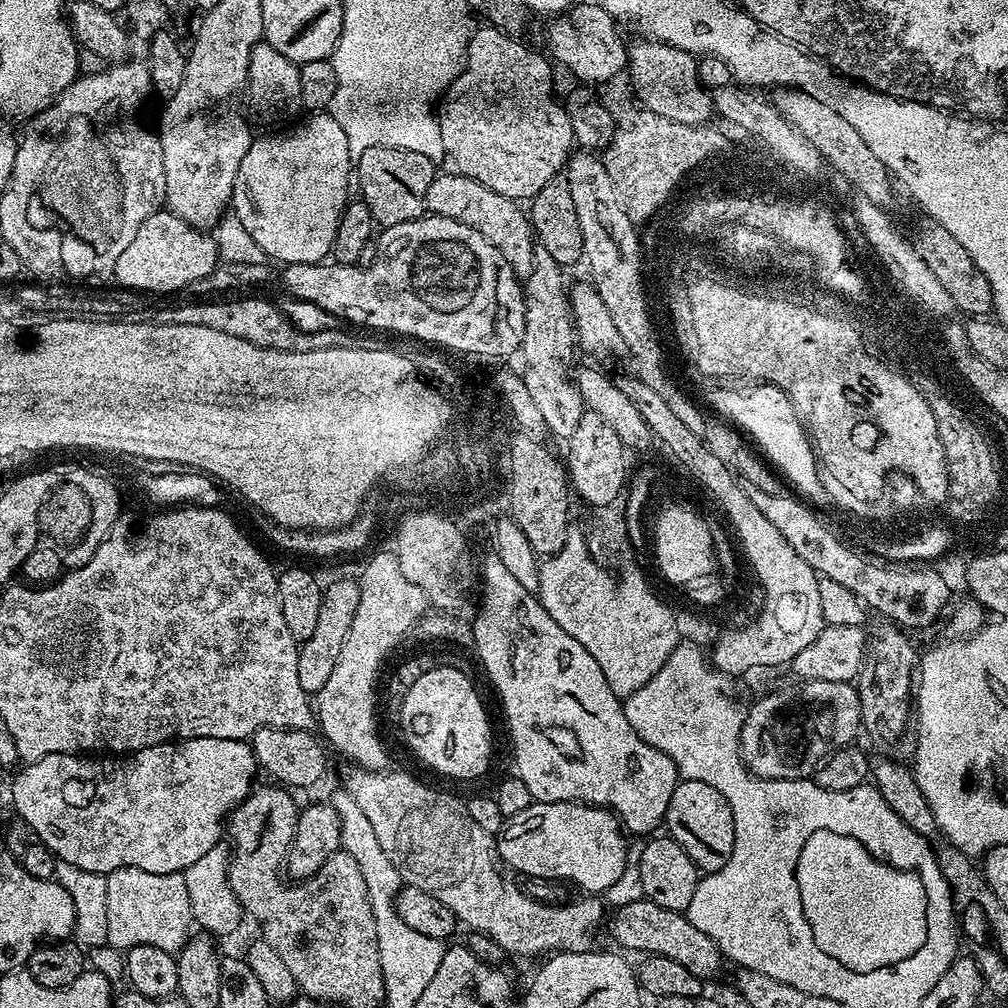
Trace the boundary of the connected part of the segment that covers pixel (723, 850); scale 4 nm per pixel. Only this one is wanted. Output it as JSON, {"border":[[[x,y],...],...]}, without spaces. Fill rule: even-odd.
{"border":[[[680,780],[674,794],[670,794],[664,824],[667,835],[676,840],[686,854],[690,854],[701,873],[717,872],[730,862],[734,850],[734,814],[730,814],[730,802],[726,802],[714,786],[706,786],[706,782],[697,780]]]}

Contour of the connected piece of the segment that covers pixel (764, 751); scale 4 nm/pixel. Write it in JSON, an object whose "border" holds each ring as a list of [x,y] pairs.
{"border":[[[797,679],[796,684],[780,684],[760,696],[752,709],[744,712],[744,725],[740,727],[740,756],[744,765],[754,776],[763,780],[806,780],[815,777],[816,769],[827,760],[828,755],[839,748],[849,747],[852,740],[862,732],[860,723],[860,699],[855,683],[818,682]]]}

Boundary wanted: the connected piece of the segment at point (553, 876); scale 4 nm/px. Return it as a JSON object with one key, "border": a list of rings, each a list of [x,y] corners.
{"border":[[[575,800],[570,802],[546,802],[545,804],[532,803],[522,810],[522,814],[514,814],[507,817],[504,821],[503,828],[500,829],[496,836],[496,850],[501,861],[504,860],[516,872],[521,872],[524,876],[537,876],[540,880],[569,880],[572,884],[577,884],[583,891],[588,894],[604,894],[608,887],[613,886],[614,882],[621,877],[626,868],[627,848],[629,846],[629,837],[622,827],[622,821],[611,808],[597,808],[594,804],[578,804]]]}

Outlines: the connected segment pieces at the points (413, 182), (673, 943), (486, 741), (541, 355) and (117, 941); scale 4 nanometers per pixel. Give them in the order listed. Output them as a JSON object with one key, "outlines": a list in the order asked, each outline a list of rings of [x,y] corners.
{"outlines":[[[[370,146],[354,164],[355,179],[360,179],[359,195],[380,226],[417,220],[425,215],[424,199],[430,190],[430,182],[437,174],[437,165],[426,158],[426,154],[414,154],[414,150],[390,146]]],[[[646,898],[617,907],[612,913],[610,916],[612,936],[621,944],[621,946],[619,945],[621,949],[629,948],[632,952],[640,952],[639,954],[670,958],[673,962],[686,966],[686,970],[690,970],[690,974],[694,974],[699,980],[705,982],[711,982],[719,974],[720,963],[722,963],[720,947],[710,938],[706,938],[706,934],[702,934],[702,930],[698,930],[698,926],[694,926],[694,922],[690,922],[685,913],[666,910],[666,906],[658,906],[658,902],[650,902]]],[[[437,666],[426,670],[403,695],[400,728],[422,763],[456,780],[472,780],[487,770],[492,760],[492,728],[471,678],[462,669]]],[[[536,246],[530,276],[523,281],[526,330],[519,352],[508,357],[509,369],[523,378],[530,398],[545,419],[549,433],[562,440],[572,436],[584,416],[586,405],[572,379],[572,358],[576,351],[575,324],[572,321],[565,269],[554,260],[546,248]]],[[[119,867],[105,877],[107,945],[121,952],[138,945],[150,945],[173,954],[179,953],[189,939],[188,930],[194,922],[183,875],[151,874],[138,867]]]]}

